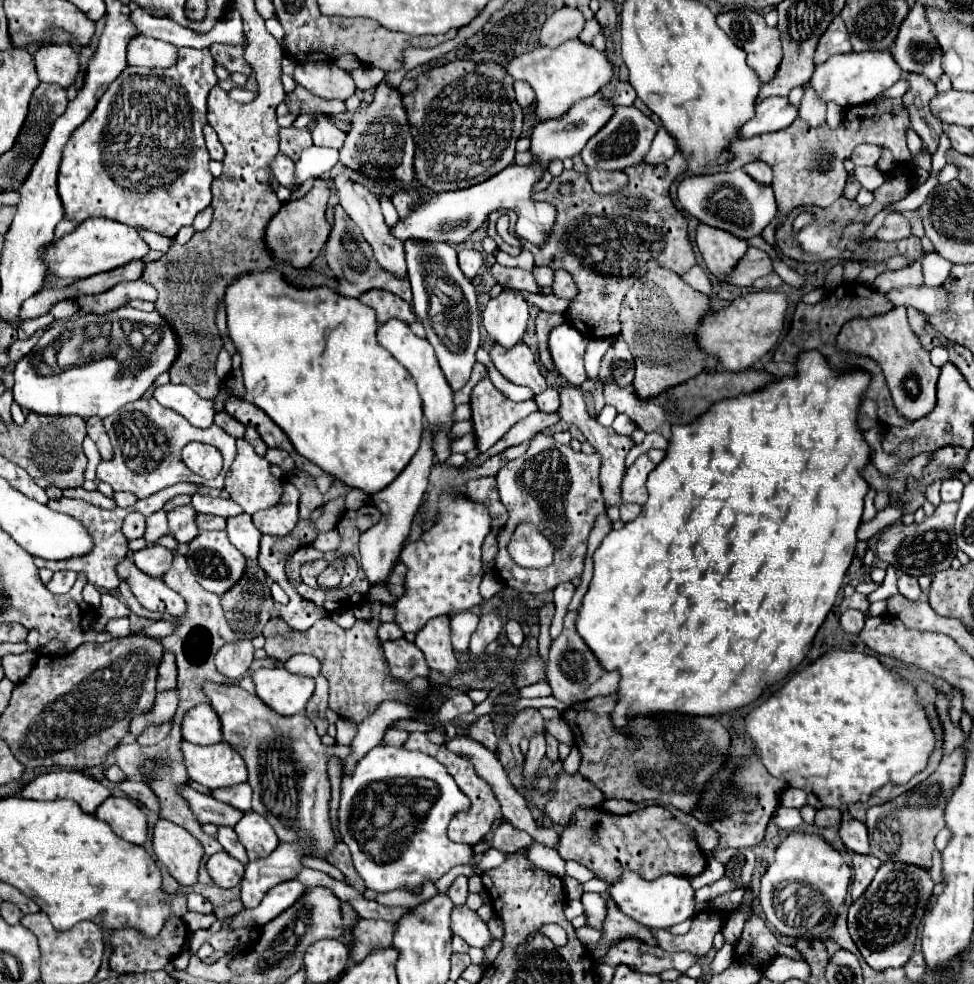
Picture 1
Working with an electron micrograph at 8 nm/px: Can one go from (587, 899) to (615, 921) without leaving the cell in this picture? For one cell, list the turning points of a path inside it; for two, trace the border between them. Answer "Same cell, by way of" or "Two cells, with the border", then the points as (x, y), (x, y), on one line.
Two cells, with the border (603, 933), (604, 921), (606, 920), (608, 912), (608, 906), (606, 905), (606, 899), (604, 899), (604, 896)

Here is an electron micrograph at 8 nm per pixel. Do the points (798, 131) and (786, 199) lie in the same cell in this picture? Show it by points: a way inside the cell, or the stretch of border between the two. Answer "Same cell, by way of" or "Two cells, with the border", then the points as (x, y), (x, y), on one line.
Same cell, by way of (793, 168)

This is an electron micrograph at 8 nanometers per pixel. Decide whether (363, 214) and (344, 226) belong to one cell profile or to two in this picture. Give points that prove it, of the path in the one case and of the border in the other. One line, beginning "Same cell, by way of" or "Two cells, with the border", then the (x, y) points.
Two cells, with the border (339, 204), (362, 230), (362, 235), (372, 246), (374, 259), (380, 264), (380, 267), (391, 271), (399, 276), (399, 278), (406, 277)

